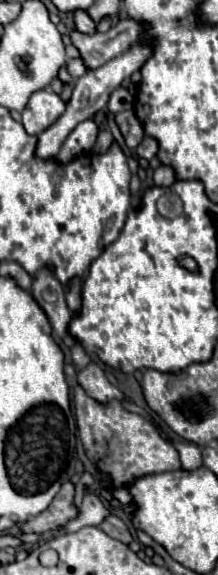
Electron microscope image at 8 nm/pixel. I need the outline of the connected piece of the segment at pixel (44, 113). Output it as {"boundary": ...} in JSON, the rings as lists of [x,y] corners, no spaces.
{"boundary":[[[39,90],[31,96],[27,108],[23,110],[23,128],[27,134],[37,136],[43,130],[47,130],[61,114],[65,112],[65,102],[49,90]]]}

